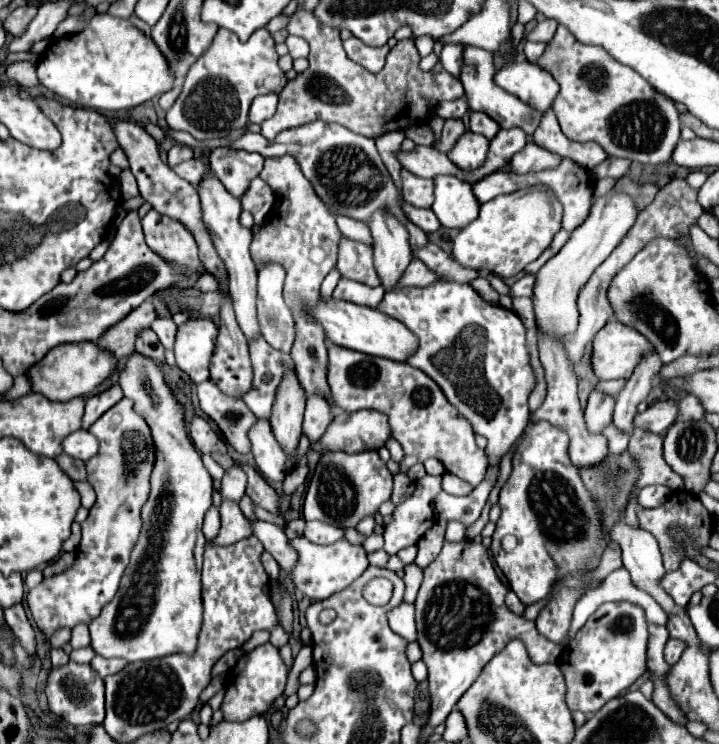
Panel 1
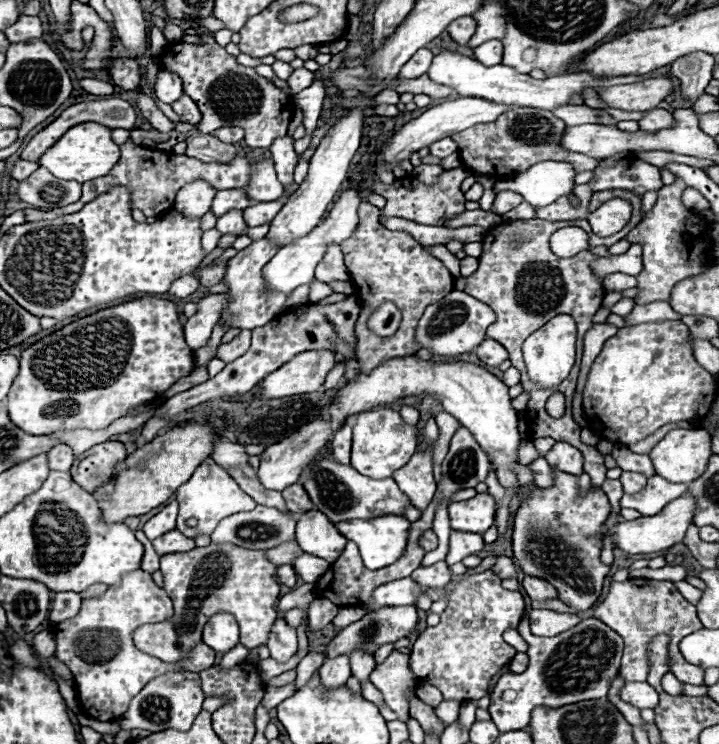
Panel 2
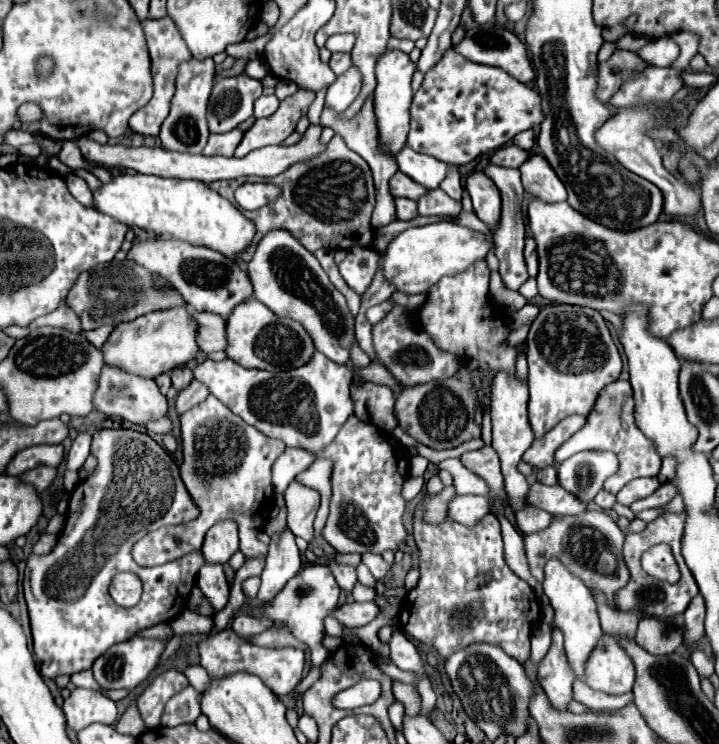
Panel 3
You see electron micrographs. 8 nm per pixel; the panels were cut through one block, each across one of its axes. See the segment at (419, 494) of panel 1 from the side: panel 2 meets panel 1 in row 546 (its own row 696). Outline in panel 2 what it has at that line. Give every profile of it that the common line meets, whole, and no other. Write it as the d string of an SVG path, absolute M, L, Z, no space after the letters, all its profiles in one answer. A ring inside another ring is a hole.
M392 652L382 664L374 666L370 682L384 694L384 702L398 714L400 720L408 718L406 690L418 686L418 678L408 668L408 654Z

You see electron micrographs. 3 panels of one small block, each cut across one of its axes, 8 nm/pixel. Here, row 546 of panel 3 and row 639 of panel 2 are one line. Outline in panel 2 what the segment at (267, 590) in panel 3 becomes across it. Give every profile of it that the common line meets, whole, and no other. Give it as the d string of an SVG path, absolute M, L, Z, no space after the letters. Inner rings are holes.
M278 618L272 626L270 638L268 638L268 648L274 660L286 662L292 654L296 654L298 648L298 638L296 638L296 628L288 626L284 618Z

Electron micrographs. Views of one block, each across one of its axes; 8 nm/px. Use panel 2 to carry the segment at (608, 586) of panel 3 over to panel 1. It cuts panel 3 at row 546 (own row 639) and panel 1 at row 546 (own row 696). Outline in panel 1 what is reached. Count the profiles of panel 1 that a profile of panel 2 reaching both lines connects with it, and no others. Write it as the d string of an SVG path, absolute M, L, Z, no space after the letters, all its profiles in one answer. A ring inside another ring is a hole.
M540 420L528 422L524 430L524 438L520 440L518 448L512 456L512 474L500 488L498 500L502 512L496 522L496 532L492 534L492 554L504 576L510 580L510 590L520 598L524 606L530 606L548 596L550 586L566 576L576 572L594 570L600 562L602 548L606 546L604 530L600 524L600 514L592 496L584 488L578 468L568 460L568 436Z

